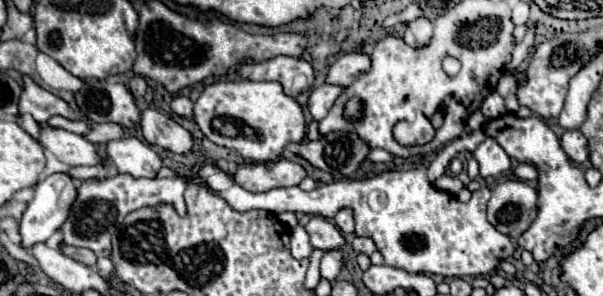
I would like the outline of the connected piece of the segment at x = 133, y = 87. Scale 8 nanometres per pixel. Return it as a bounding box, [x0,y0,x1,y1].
[128,76,146,98]

